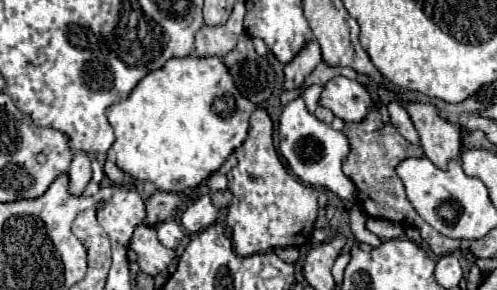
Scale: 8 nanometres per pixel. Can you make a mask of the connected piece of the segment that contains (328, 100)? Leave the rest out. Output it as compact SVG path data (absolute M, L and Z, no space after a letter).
M334 76L332 80L328 80L318 100L320 106L330 108L344 122L362 120L370 102L370 94L360 82L344 76Z

